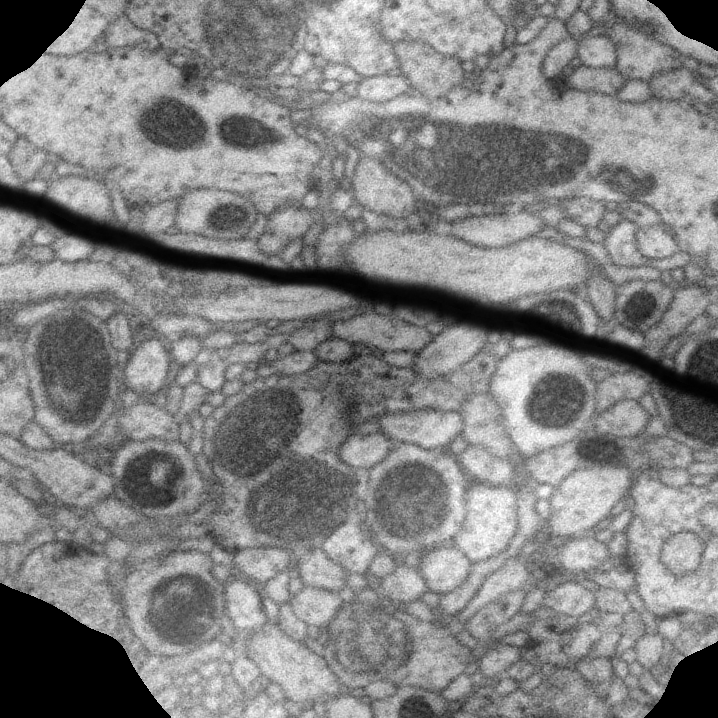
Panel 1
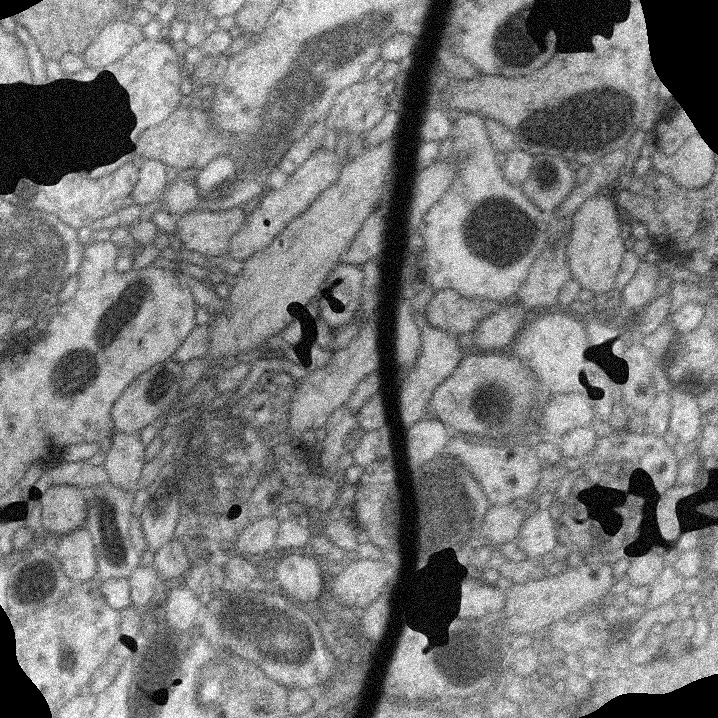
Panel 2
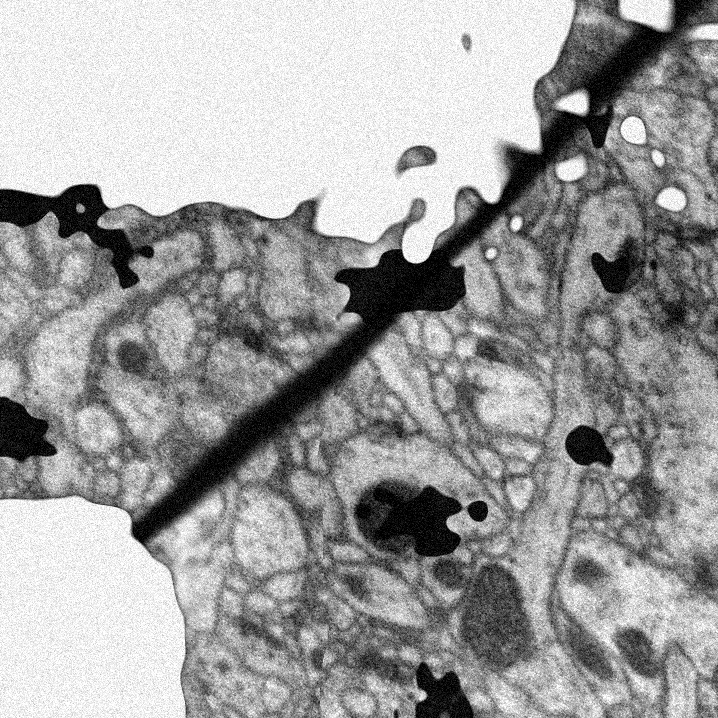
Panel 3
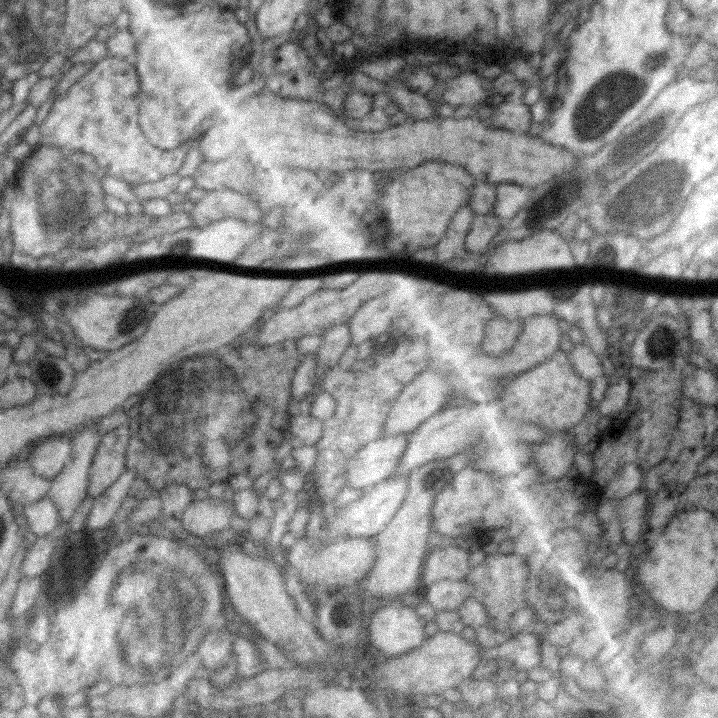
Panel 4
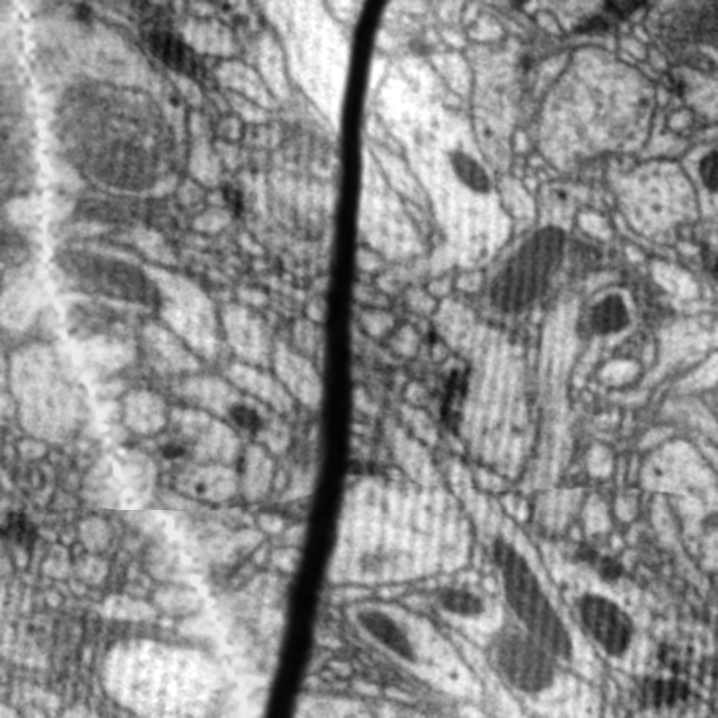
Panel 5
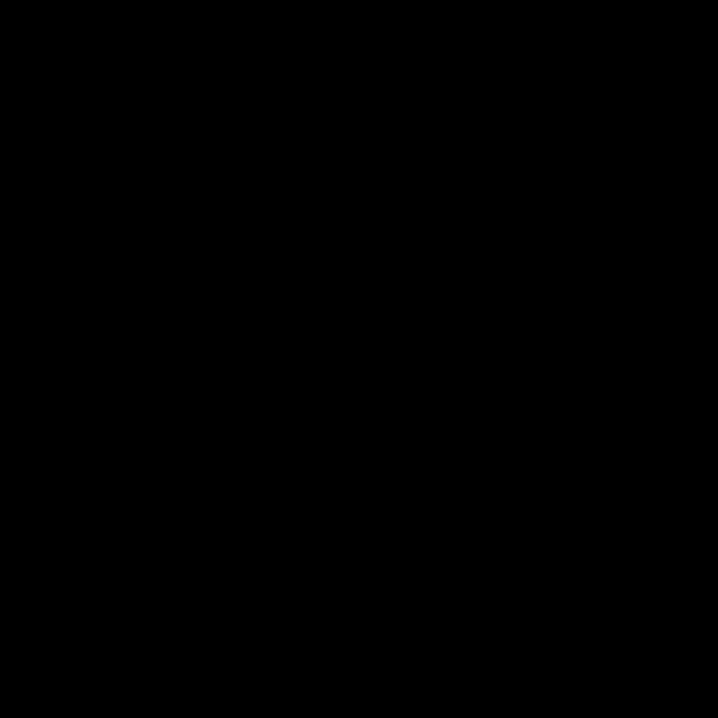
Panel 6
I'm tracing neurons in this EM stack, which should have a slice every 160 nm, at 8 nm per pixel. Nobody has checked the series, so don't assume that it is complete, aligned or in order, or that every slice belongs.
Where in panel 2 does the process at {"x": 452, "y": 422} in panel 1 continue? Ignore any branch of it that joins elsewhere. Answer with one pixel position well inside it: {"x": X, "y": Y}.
{"x": 440, "y": 351}

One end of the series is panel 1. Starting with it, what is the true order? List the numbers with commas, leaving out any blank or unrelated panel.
1, 2, 3, 4, 5

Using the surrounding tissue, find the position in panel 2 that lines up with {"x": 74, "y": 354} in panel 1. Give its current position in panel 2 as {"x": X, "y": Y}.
{"x": 239, "y": 617}

